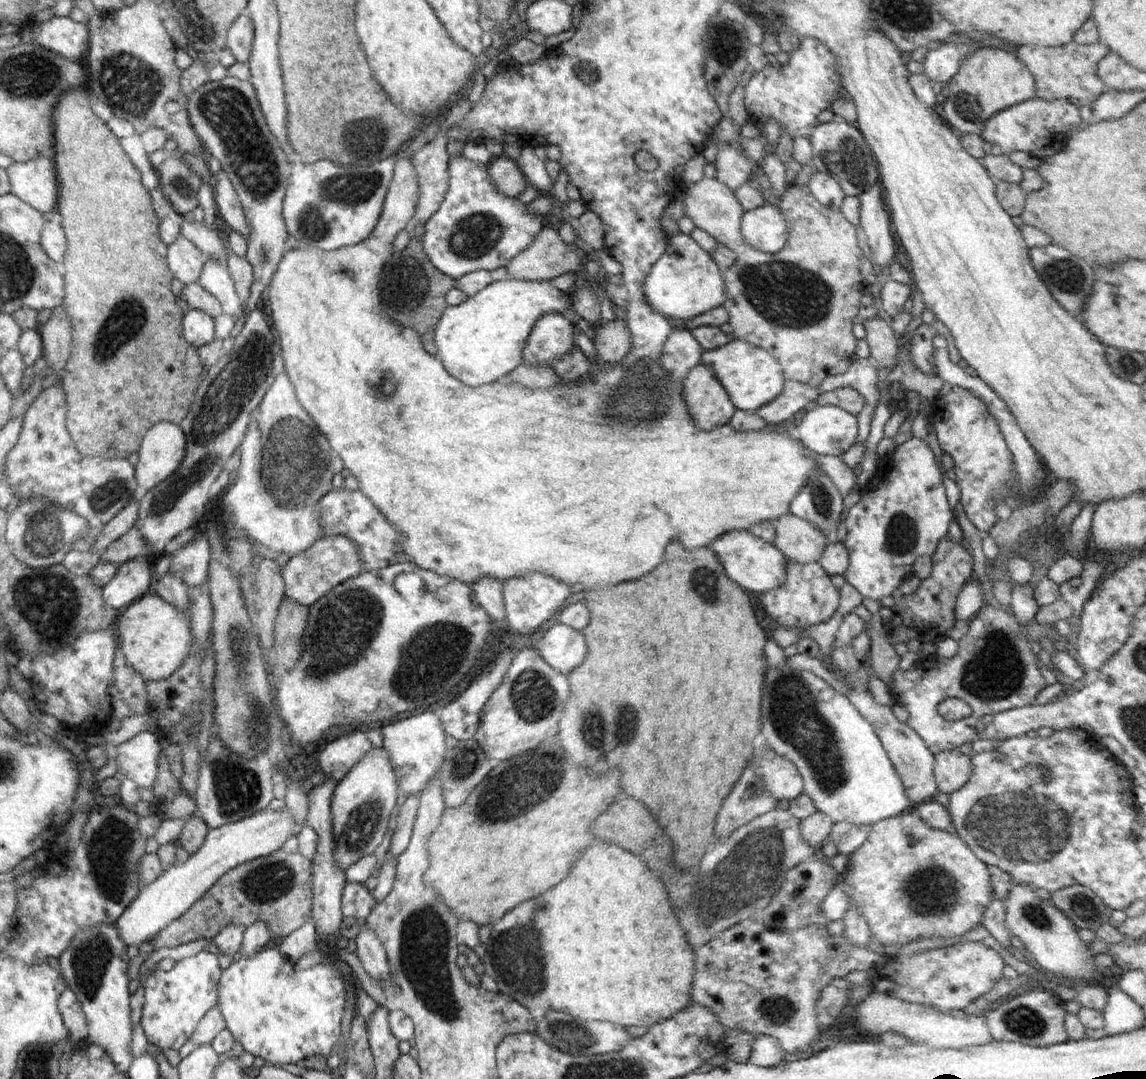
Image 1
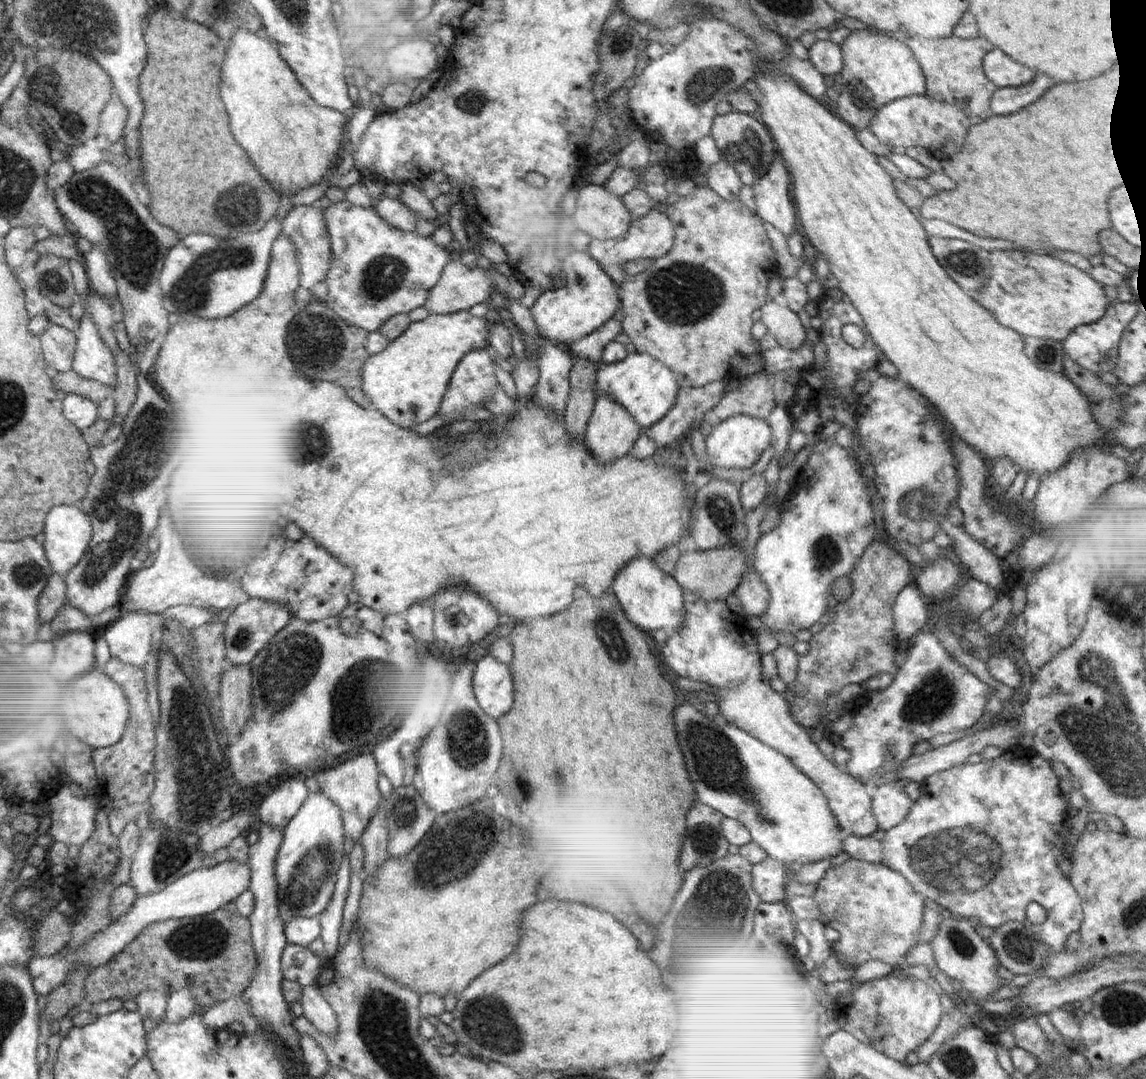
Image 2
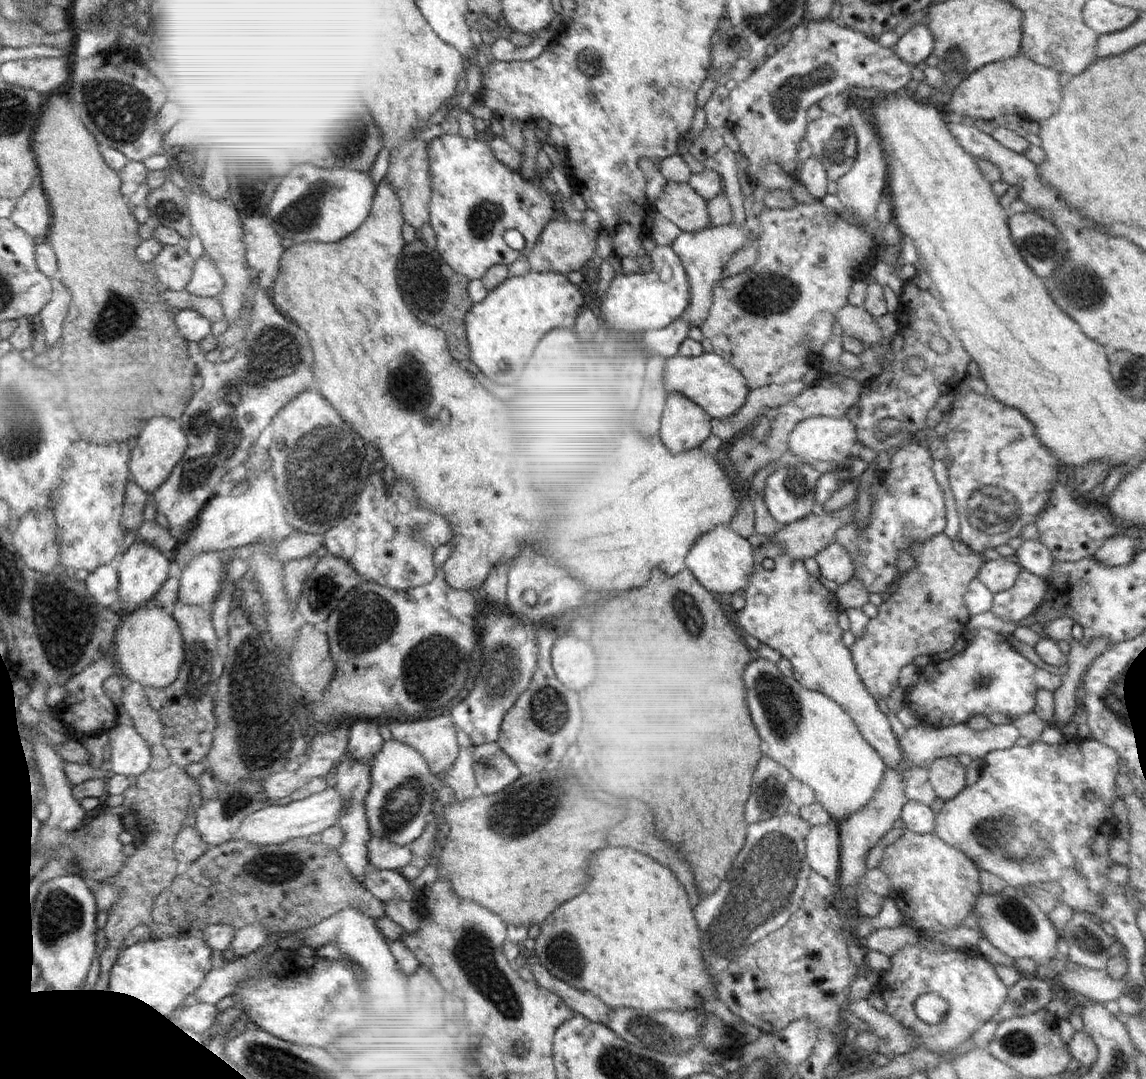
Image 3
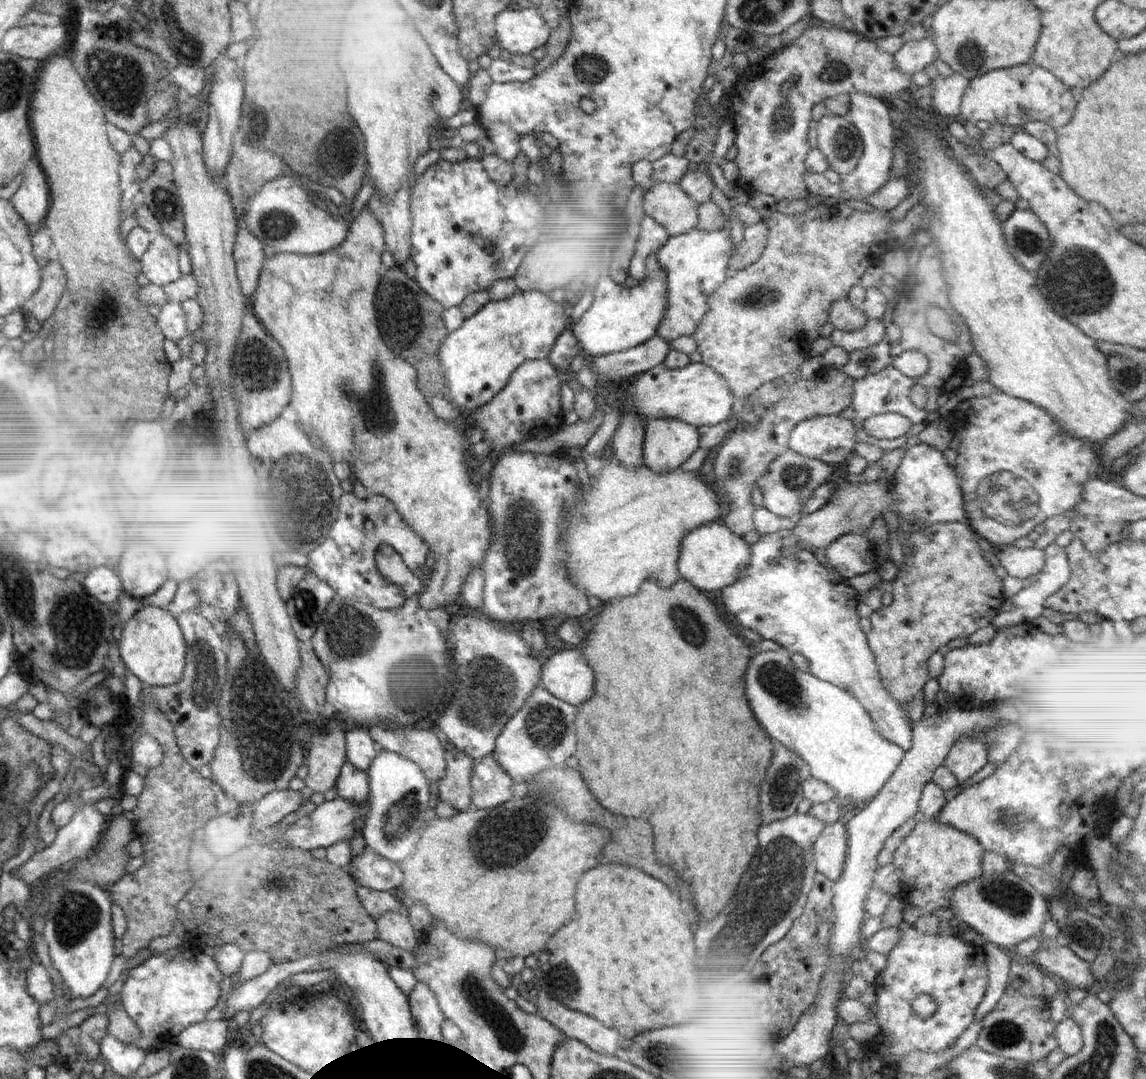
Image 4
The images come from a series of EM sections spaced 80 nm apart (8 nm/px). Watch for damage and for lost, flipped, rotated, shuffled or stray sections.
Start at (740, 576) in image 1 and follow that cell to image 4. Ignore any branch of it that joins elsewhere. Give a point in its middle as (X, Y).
(713, 557)

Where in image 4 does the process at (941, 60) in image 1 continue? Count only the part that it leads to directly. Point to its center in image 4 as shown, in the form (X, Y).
(913, 57)

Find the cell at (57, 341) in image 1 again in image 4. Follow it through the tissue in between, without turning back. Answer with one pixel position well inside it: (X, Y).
(43, 305)

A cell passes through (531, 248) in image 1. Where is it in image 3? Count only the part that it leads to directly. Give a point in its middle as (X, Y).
(565, 247)

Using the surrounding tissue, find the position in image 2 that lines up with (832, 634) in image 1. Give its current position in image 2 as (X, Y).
(750, 687)

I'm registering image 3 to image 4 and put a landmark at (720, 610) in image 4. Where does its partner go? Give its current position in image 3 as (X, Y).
(718, 609)

